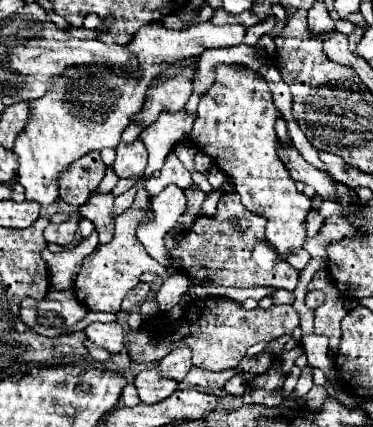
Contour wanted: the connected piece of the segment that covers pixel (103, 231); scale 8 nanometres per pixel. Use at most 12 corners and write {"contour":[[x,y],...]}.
{"contour":[[93,193],[79,207],[99,231],[101,243],[115,233],[113,193]]}

